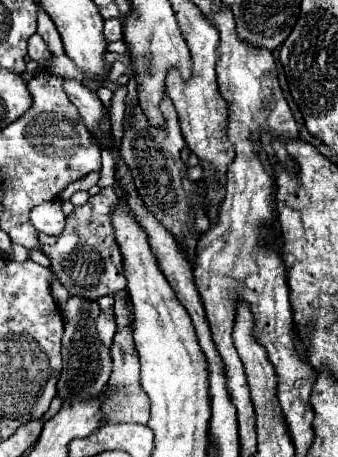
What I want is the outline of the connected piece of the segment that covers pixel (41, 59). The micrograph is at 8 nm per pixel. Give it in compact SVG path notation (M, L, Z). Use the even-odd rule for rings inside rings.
M33 34L29 38L29 58L39 62L39 64L45 64L49 58L51 58L51 52L45 44L45 40L39 36L39 34Z

